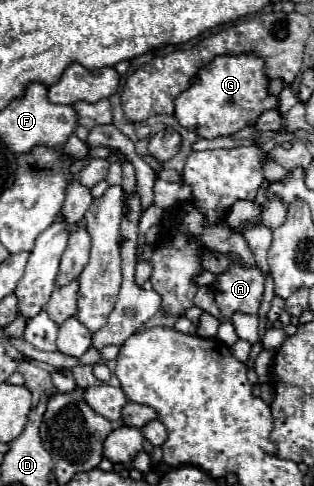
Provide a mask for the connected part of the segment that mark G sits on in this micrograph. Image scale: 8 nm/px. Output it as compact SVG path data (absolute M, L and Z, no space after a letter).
M221 54L215 56L207 66L203 66L191 80L191 86L181 92L175 98L175 120L187 128L187 130L195 130L195 134L199 134L199 138L219 138L219 136L231 136L237 134L239 130L243 130L245 126L253 126L259 118L259 114L267 112L267 110L277 110L279 108L279 98L269 94L269 78L265 74L265 62L263 58L259 58L257 54Z

